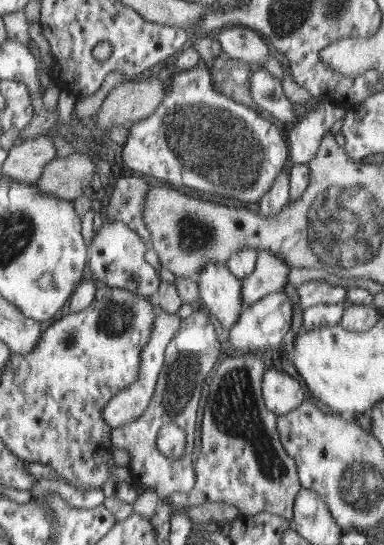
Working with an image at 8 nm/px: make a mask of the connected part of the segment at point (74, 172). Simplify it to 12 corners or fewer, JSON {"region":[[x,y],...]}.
{"region":[[74,152],[52,160],[34,183],[73,201],[95,186],[96,164]]}

